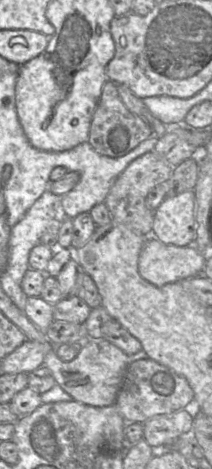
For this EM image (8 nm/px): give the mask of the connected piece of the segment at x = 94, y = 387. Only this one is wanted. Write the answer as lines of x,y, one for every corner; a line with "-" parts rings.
86,339
73,360
62,361
55,350
50,350
44,358
43,366
51,371
56,383
73,400
90,406
104,407
113,405
116,401
129,365
127,357
125,352
109,341

